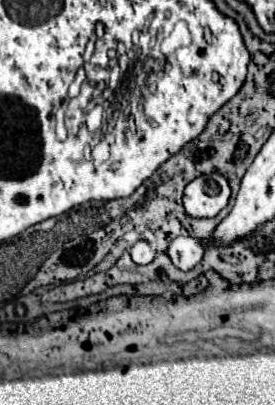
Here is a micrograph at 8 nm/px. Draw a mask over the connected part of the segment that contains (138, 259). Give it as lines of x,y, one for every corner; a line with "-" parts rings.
138,240
132,248
130,248
130,256
136,264
150,264
154,260
154,252
148,246
146,240

